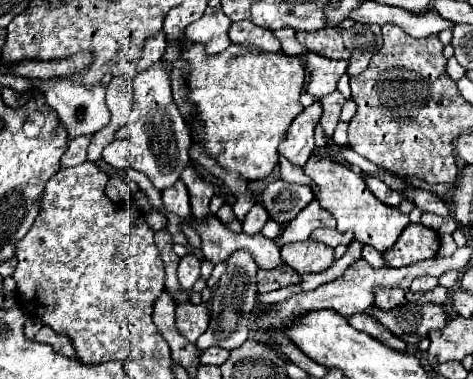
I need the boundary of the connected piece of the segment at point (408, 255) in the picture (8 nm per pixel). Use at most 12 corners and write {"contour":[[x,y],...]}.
{"contour":[[420,223],[408,225],[382,257],[388,267],[432,259],[440,235]]}

